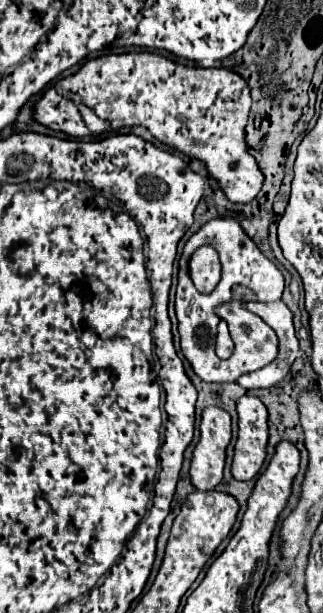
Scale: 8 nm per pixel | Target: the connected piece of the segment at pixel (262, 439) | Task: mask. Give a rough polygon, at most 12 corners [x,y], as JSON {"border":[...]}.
{"border":[[238,401],[232,475],[248,481],[264,465],[268,411]]}

